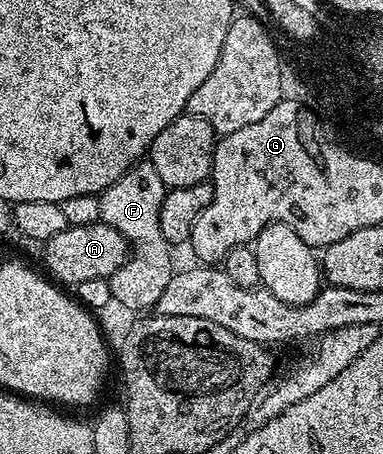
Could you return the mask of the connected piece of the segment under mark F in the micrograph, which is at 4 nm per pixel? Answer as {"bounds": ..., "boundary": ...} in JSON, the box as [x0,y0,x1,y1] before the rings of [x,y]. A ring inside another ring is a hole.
{"bounds":[99,161,173,312],"boundary":[[[140,161],[99,195],[100,220],[117,229],[129,248],[127,260],[111,274],[109,280],[112,300],[127,311],[150,312],[171,280],[173,247],[161,233],[161,201],[168,190],[161,177],[157,177],[157,169],[153,169],[151,162]]]}

